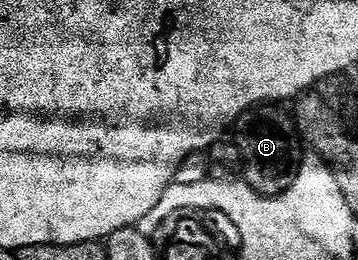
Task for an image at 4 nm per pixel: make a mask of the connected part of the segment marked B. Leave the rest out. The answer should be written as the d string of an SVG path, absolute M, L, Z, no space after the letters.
M263 106L249 109L235 121L237 128L237 148L239 160L245 163L244 183L262 198L279 196L293 185L297 170L301 166L302 157L297 156L299 133L295 126L287 126L287 122L273 122L265 118Z

